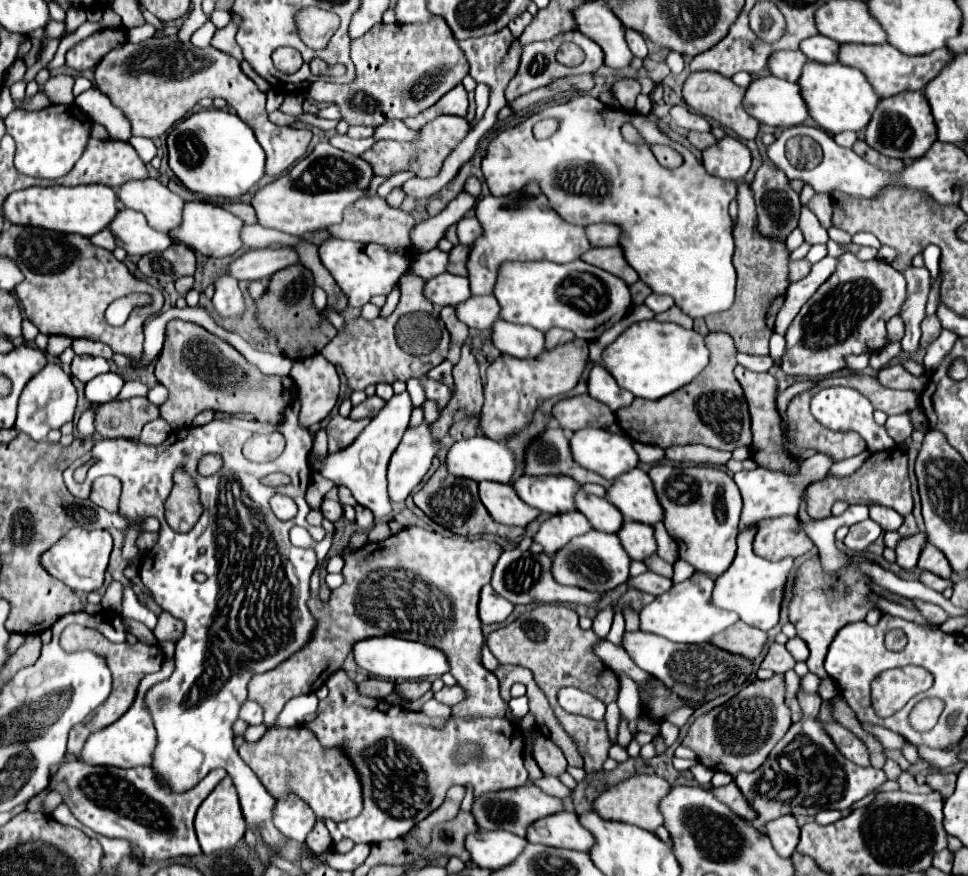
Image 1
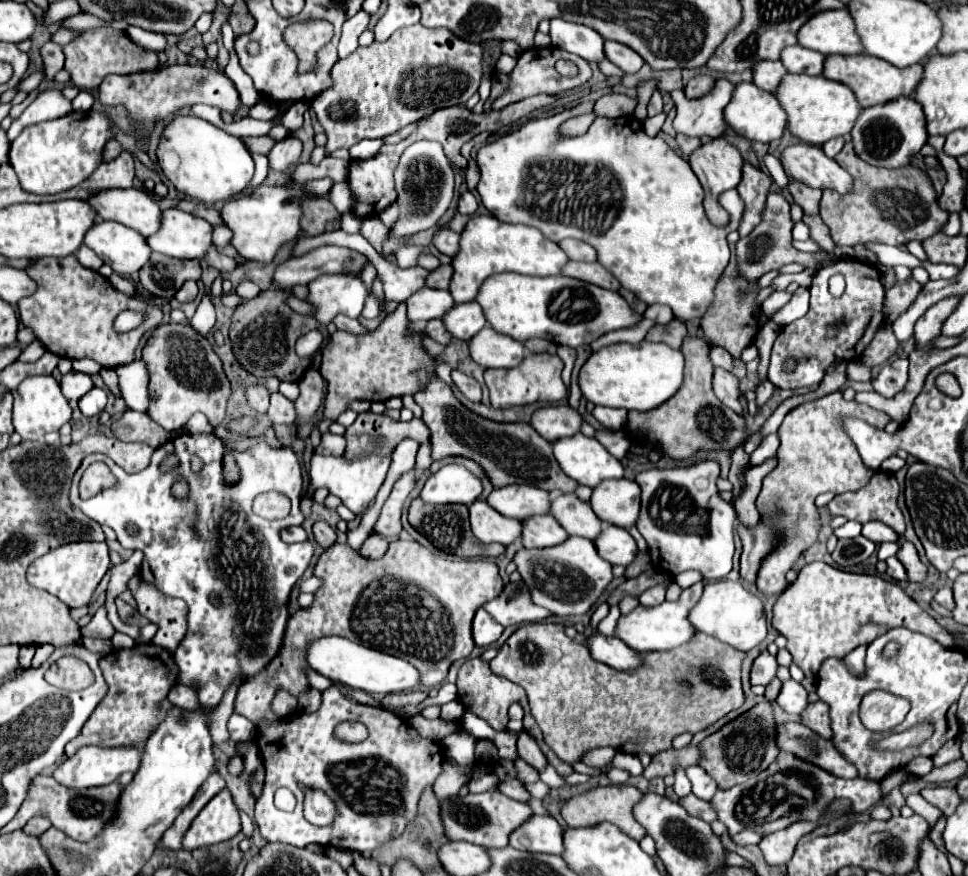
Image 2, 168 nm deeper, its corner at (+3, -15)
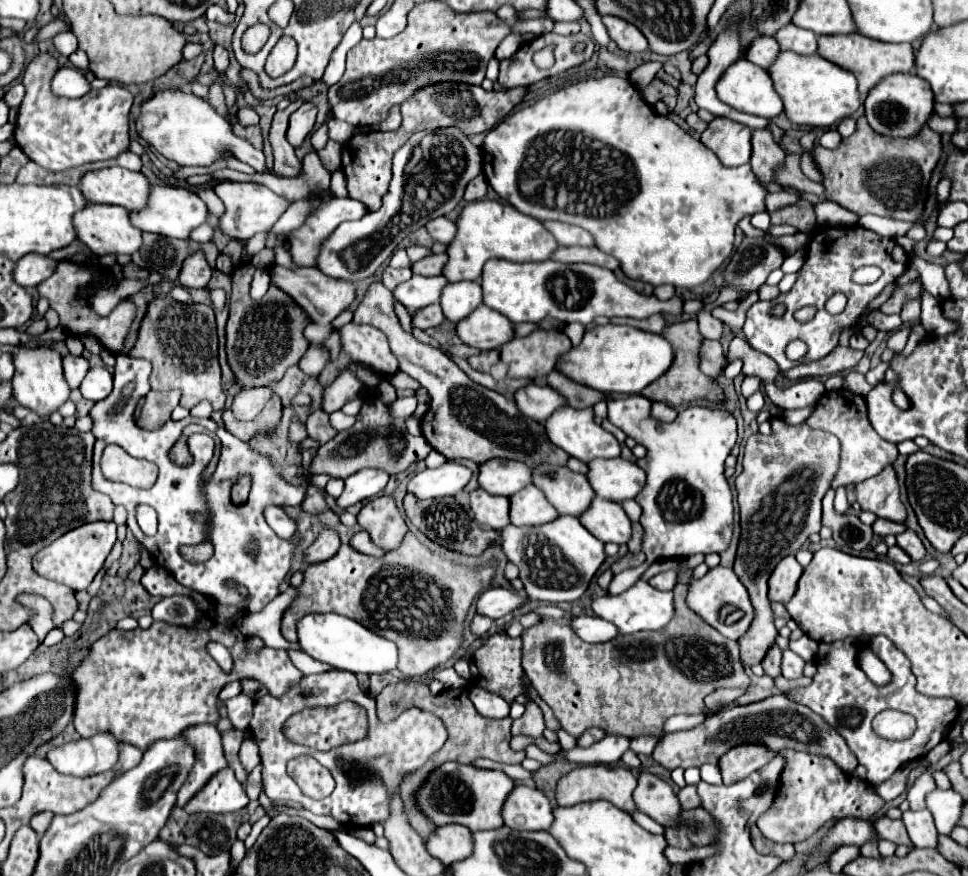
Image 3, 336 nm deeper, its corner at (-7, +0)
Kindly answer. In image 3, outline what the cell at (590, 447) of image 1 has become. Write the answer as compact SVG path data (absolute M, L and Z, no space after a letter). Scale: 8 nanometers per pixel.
M561 406L545 422L545 432L547 432L547 438L553 440L555 446L563 448L569 456L575 456L585 464L595 458L617 458L621 454L621 448L615 436L593 422L593 408L575 410L569 406Z

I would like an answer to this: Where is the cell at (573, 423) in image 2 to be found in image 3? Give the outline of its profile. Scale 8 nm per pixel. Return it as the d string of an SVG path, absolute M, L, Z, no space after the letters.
M527 384L525 388L519 388L513 394L513 402L523 416L529 416L539 424L543 424L559 406L565 406L565 398L561 394L541 384Z

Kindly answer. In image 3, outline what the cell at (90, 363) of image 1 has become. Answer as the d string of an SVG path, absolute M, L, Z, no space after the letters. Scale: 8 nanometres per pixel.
M71 354L63 356L63 374L69 388L79 388L87 370L89 370L89 362L83 356L71 356Z

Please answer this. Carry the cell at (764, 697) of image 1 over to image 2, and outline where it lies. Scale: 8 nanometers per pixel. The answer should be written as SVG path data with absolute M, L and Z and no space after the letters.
M775 679L771 685L767 685L763 703L755 705L747 713L729 721L727 725L723 725L719 731L705 737L697 745L701 751L699 767L703 767L719 783L719 789L729 789L737 783L747 781L749 777L759 775L779 755L779 747L775 741L777 739L777 721L773 715L773 701L777 699L779 691L781 691L781 681Z

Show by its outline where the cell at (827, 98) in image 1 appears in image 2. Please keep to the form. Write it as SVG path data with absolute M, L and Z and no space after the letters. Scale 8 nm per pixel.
M789 73L787 79L783 79L783 83L779 85L777 97L781 101L781 107L787 111L787 129L801 141L819 147L825 145L829 139L849 135L861 115L861 105L853 91L847 85L831 81L823 75L807 77Z

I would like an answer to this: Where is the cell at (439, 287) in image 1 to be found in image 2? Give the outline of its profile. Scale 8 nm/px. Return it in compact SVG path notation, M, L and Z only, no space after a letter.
M425 287L423 291L417 291L415 295L411 295L411 299L407 299L407 315L411 321L441 319L453 305L455 301L449 291Z

